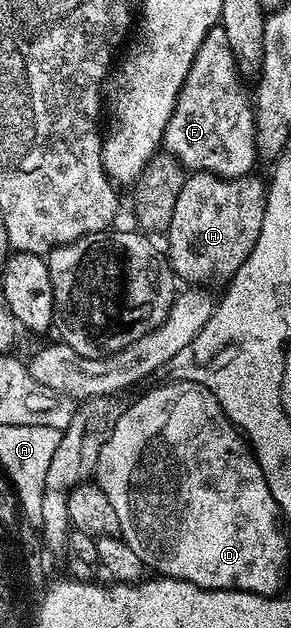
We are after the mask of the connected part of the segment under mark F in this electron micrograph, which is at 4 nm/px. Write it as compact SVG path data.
M220 26L208 30L188 70L188 78L184 78L184 86L176 98L172 118L168 118L168 126L162 135L165 151L171 152L183 168L190 172L211 172L227 178L245 176L253 169L250 167L254 164L254 155L259 155L260 152L254 136L256 115L251 89L246 89L242 83L244 80L238 71L238 63L234 60L232 46L228 44L228 34L224 34Z

